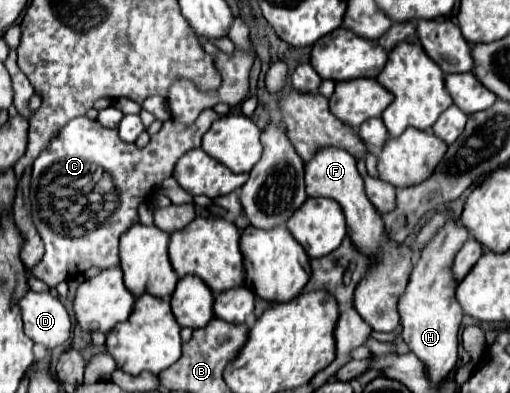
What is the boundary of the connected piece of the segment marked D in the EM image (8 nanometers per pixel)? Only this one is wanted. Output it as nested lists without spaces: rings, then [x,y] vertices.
[[[28,290],[18,306],[22,310],[24,332],[44,348],[54,350],[70,336],[70,318],[62,302],[50,292]]]

